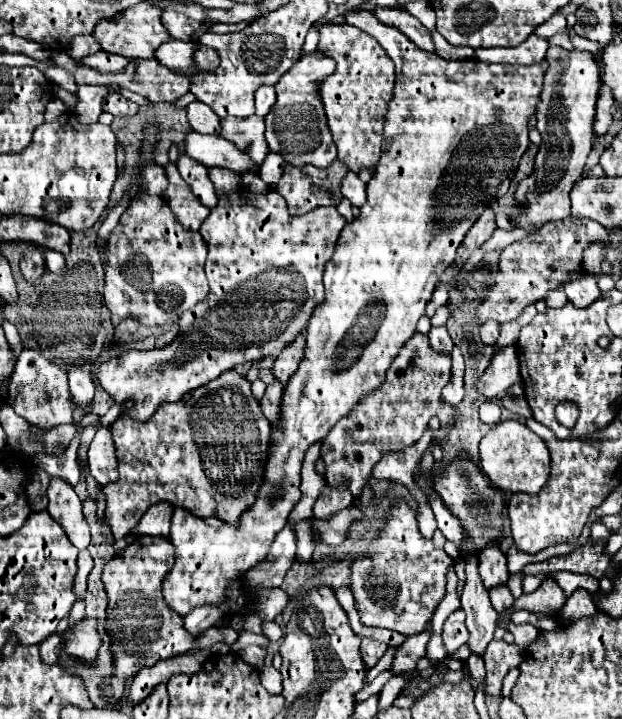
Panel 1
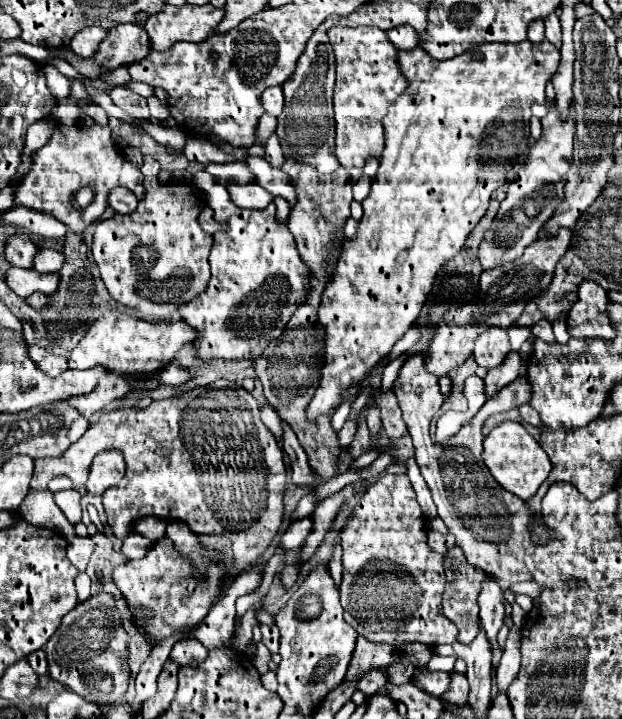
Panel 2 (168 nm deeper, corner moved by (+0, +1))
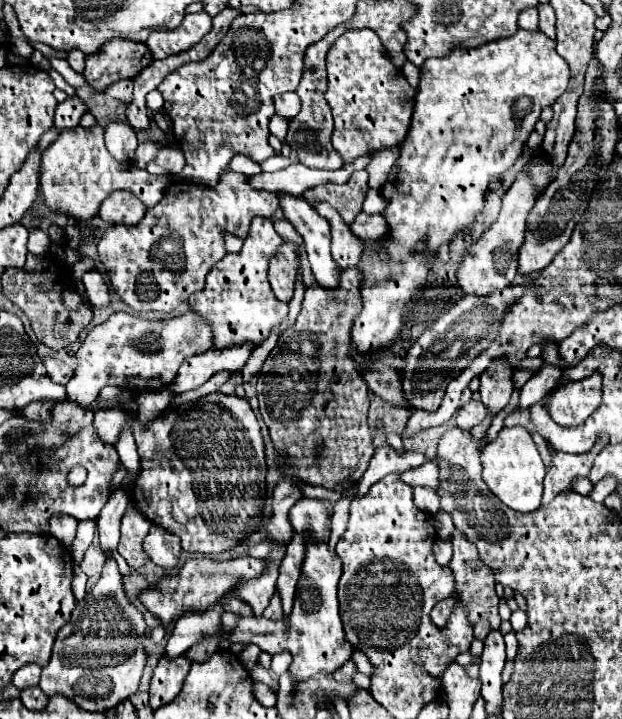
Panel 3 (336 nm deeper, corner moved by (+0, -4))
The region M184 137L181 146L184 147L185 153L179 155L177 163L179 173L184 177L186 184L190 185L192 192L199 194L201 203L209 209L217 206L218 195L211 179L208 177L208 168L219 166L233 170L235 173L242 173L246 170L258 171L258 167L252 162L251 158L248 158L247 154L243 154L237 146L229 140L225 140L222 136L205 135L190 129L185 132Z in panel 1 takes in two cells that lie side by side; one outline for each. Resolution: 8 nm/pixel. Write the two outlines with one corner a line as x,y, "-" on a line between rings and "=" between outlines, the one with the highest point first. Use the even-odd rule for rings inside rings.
190,129
185,132
184,137
181,144
185,149
184,154
196,162
203,163
207,169
219,166
233,170
235,173
242,173
246,170
258,171
258,167
247,154
243,154
237,146
222,136
205,135
=
180,154
177,167
182,174
186,184
189,184
192,192
199,194
199,199
207,208
212,209
217,206
218,195
211,179
208,177
208,169
203,163
196,162
187,154

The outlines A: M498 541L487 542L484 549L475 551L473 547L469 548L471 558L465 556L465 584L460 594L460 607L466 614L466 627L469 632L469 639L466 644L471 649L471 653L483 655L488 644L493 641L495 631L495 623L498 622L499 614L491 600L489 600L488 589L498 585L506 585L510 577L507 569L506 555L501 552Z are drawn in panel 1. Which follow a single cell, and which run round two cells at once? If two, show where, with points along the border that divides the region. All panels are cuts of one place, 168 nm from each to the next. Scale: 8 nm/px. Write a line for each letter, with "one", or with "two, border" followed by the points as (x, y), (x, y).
A: two, border (478, 551), (479, 579), (488, 588)

